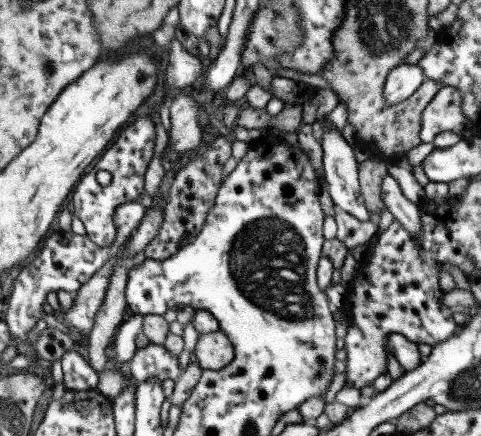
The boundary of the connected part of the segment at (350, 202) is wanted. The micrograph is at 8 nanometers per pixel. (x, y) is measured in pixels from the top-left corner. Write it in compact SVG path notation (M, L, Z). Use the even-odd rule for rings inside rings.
M324 120L320 122L320 129L322 129L322 134L320 135L319 144L322 149L322 170L324 170L322 181L327 185L334 207L342 209L342 211L352 215L360 222L368 220L370 213L365 208L359 192L357 162L354 158L353 147L342 138L339 131L332 129Z

